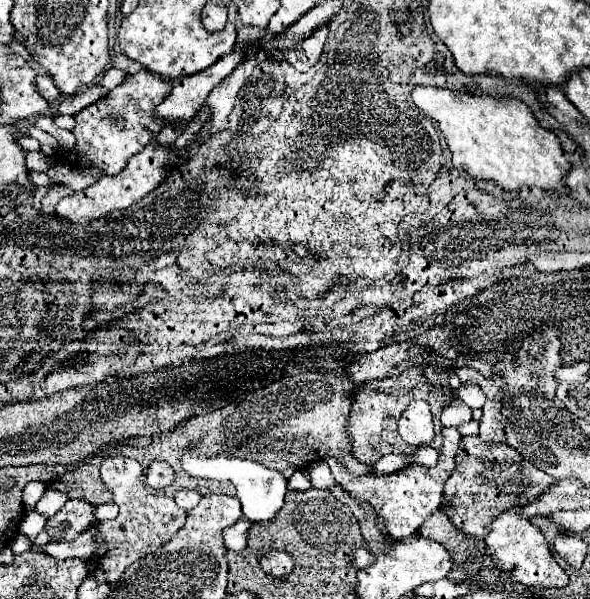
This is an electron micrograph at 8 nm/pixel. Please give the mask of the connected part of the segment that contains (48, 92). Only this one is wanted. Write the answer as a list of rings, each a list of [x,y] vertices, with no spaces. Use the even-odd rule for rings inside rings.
[[[36,75],[36,87],[38,87],[40,95],[44,99],[48,99],[50,103],[60,97],[60,91],[54,87],[54,83],[52,83],[52,79],[48,75]]]

